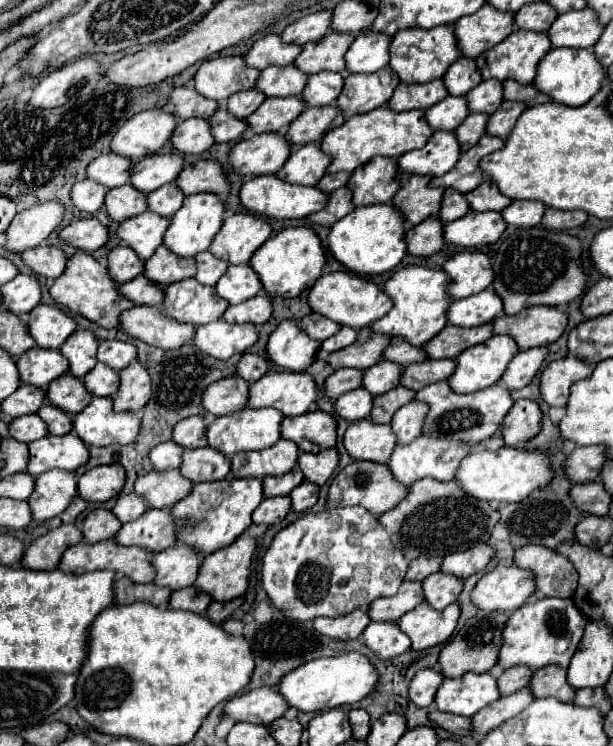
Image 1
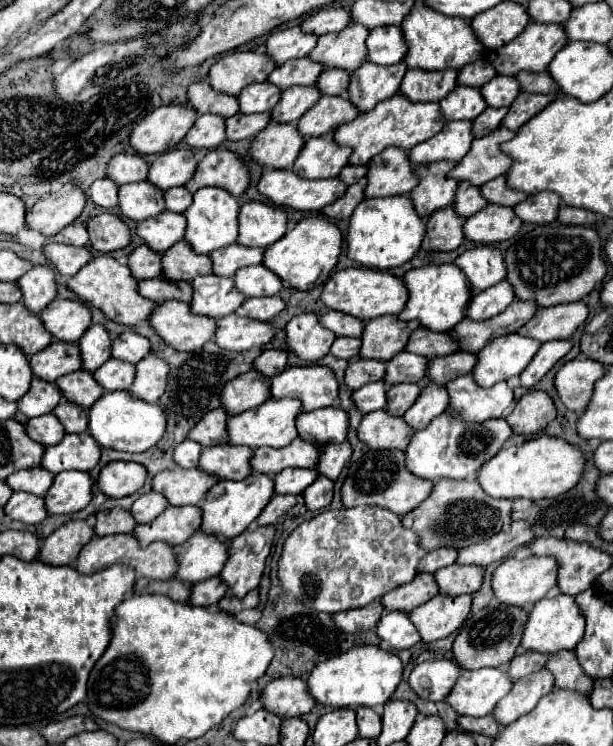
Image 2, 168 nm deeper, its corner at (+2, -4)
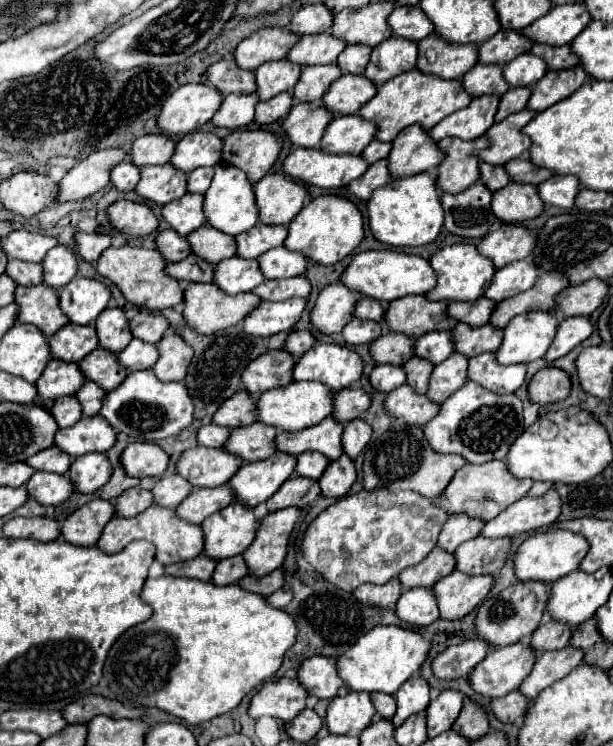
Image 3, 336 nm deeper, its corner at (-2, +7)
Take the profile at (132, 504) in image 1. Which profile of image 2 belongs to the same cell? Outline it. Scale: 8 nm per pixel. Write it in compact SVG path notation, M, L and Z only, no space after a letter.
M156 491L152 493L146 493L146 495L140 495L134 505L132 505L132 515L134 519L142 525L142 523L150 523L152 519L156 519L166 507L168 507L168 499Z

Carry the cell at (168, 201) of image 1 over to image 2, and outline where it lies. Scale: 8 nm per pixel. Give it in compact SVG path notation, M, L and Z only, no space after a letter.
M186 187L168 189L164 199L166 199L166 209L176 211L176 213L184 213L188 205L192 205L192 193Z

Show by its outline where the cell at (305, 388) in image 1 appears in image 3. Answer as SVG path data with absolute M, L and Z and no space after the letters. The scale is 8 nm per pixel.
M316 344L292 368L294 380L316 380L338 392L360 380L362 360L354 350L338 344Z

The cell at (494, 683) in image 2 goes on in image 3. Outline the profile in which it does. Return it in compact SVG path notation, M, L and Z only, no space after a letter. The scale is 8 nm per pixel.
M524 644L494 648L470 672L470 686L486 698L502 698L516 690L530 674L536 654Z

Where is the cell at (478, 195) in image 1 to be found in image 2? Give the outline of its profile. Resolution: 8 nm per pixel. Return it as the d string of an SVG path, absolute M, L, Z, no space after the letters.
M504 175L484 183L482 195L488 199L488 203L498 203L498 205L508 205L508 207L514 207L514 205L518 205L520 201L526 199L524 191L516 191L516 189L508 187Z

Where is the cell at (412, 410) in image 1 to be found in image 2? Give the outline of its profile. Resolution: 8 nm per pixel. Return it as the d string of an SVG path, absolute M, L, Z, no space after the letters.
M428 383L428 387L424 387L422 393L418 395L416 403L404 413L404 419L408 425L420 431L446 409L448 409L448 391L444 391L444 385Z

